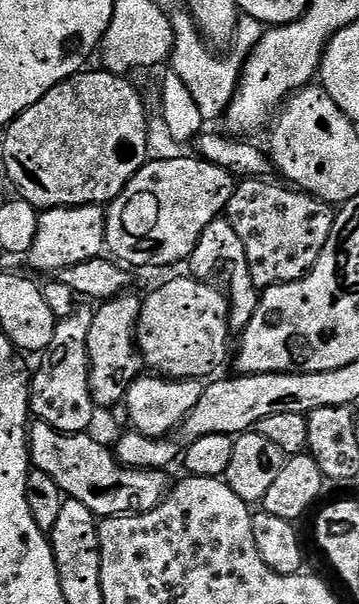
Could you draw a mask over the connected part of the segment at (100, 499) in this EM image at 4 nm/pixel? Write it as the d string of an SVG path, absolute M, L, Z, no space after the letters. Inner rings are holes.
M35 419L29 425L29 459L33 469L44 471L58 484L65 497L85 504L99 519L145 514L163 502L172 487L168 472L134 469L122 465L113 449L92 437L91 433L61 434L45 421Z

